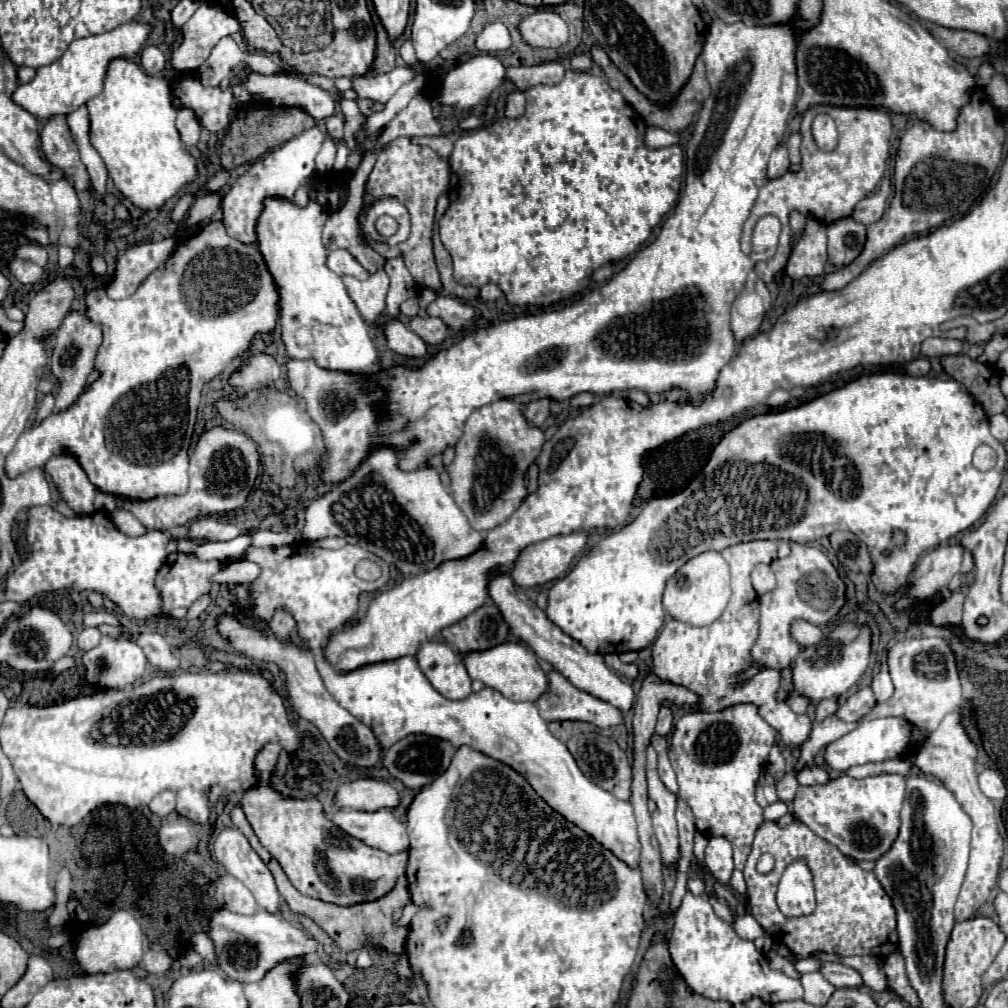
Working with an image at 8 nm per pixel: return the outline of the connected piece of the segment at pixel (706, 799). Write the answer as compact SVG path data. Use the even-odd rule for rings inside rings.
M734 705L718 713L688 713L684 715L672 731L668 757L672 763L672 769L678 777L680 785L680 799L688 803L688 807L694 813L696 829L706 837L726 837L734 847L734 865L736 869L742 869L746 863L746 857L752 847L752 839L756 829L762 825L762 807L754 799L756 781L768 761L768 753L772 747L772 741L776 741L776 731L758 715L754 705Z

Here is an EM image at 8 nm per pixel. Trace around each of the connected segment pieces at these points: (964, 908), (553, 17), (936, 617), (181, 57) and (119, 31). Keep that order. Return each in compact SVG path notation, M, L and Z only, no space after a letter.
M958 711L944 717L940 727L930 735L924 749L916 755L914 763L922 773L928 773L928 775L934 775L934 777L942 779L942 783L954 793L954 797L958 799L958 803L964 807L964 811L970 815L970 819L974 823L970 863L968 863L962 893L958 895L956 911L954 911L956 921L966 921L980 909L980 905L984 905L990 899L990 895L992 895L992 891L996 887L996 875L998 875L1000 861L1002 861L1002 837L1000 837L998 827L996 827L994 805L978 789L976 745L968 739L964 727L960 725L960 713Z
M540 9L518 25L526 43L536 47L560 47L566 43L566 23L552 9Z
M952 593L952 597L948 601L940 603L932 611L932 625L960 625L962 603L964 603L964 595L954 597L954 593Z
M200 3L198 11L182 27L184 41L172 53L170 63L176 71L194 71L210 55L220 37L240 31L234 15L212 3Z
M130 21L112 29L110 33L76 39L70 43L70 47L64 51L64 55L58 61L40 67L30 83L18 85L18 89L12 93L12 101L38 119L68 115L102 91L108 63L116 57L132 59L142 49L148 33L150 33L150 25Z

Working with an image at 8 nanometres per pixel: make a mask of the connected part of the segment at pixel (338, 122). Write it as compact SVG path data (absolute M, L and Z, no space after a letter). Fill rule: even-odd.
M332 115L332 117L328 117L326 119L326 131L328 131L328 135L332 137L332 139L336 139L336 141L342 141L342 127L344 127L344 121L342 121L342 117L338 117L338 115Z

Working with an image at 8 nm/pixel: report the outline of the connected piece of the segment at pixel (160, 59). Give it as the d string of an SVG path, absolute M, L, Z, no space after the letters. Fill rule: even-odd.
M148 45L148 47L142 49L142 67L146 69L146 73L158 75L166 67L166 57L162 55L162 51L158 47Z

